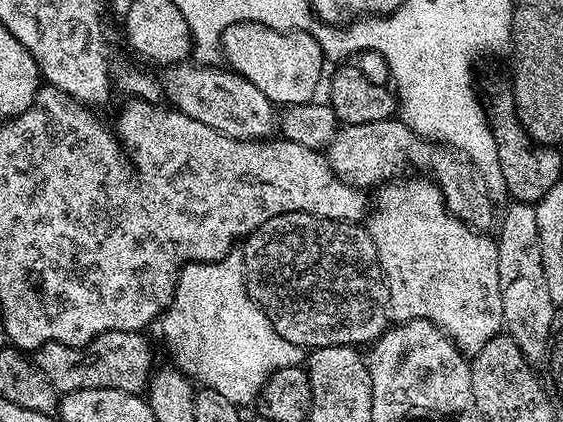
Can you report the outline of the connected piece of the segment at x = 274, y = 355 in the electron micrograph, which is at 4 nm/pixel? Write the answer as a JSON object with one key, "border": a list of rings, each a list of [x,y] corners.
{"border":[[[230,253],[216,263],[187,264],[177,279],[173,302],[159,320],[160,327],[165,334],[165,343],[173,354],[172,362],[201,387],[215,389],[215,393],[223,393],[227,401],[238,405],[252,404],[261,394],[261,386],[274,373],[279,369],[296,367],[303,359],[302,348],[279,337],[263,309],[249,295],[245,284],[245,260],[237,253]]]}

